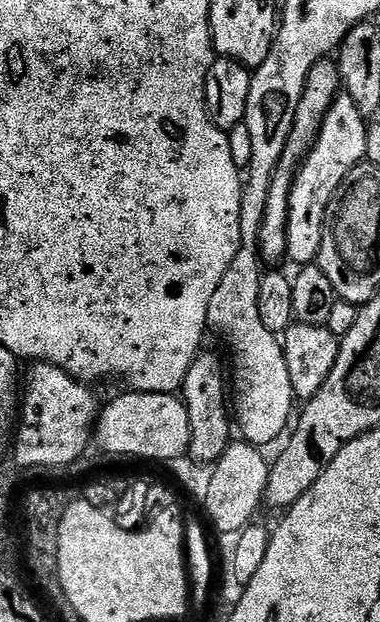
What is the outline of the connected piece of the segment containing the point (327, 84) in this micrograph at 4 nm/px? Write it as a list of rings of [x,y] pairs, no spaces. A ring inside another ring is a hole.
[[[331,58],[321,59],[319,63],[315,63],[306,77],[306,85],[302,97],[298,101],[298,109],[294,117],[294,125],[290,129],[290,137],[286,141],[286,149],[278,161],[276,172],[269,183],[269,196],[265,199],[265,211],[261,217],[260,242],[258,244],[261,260],[265,264],[279,264],[276,262],[280,258],[283,260],[288,254],[286,225],[288,224],[292,182],[296,180],[296,174],[300,172],[305,157],[311,153],[312,146],[316,144],[316,138],[320,135],[326,113],[332,108],[332,102],[336,100],[337,95],[341,94],[341,91],[339,66]]]

